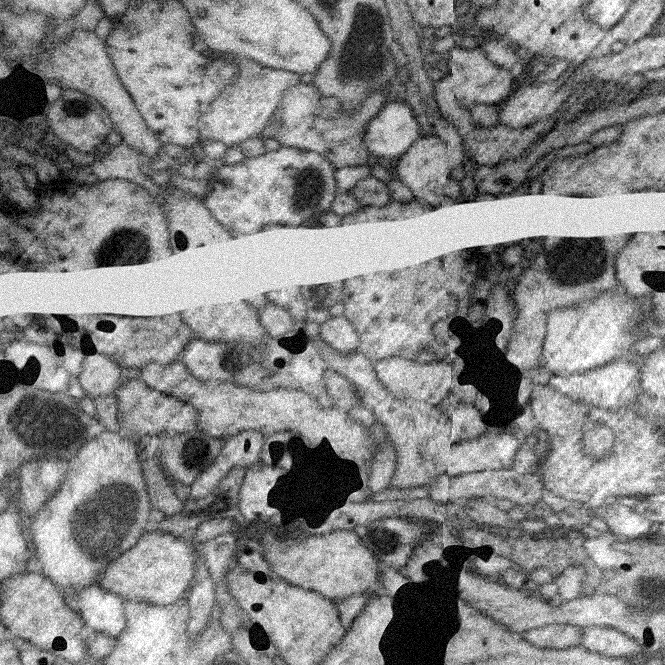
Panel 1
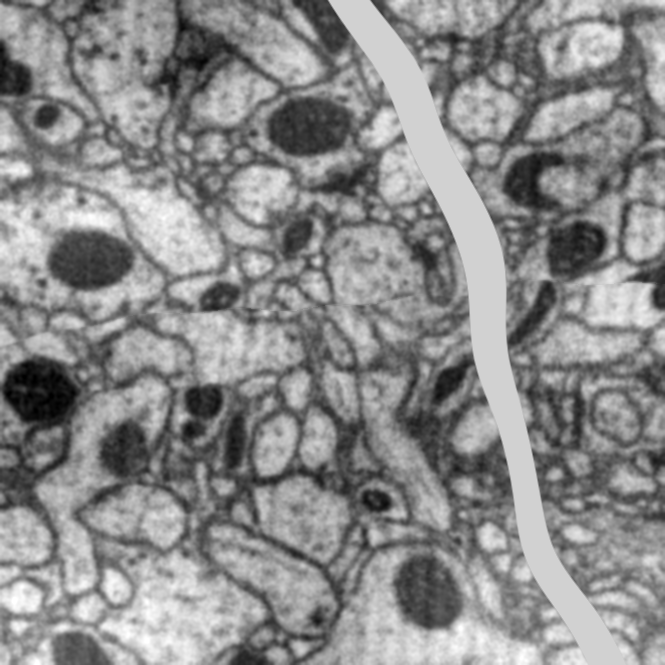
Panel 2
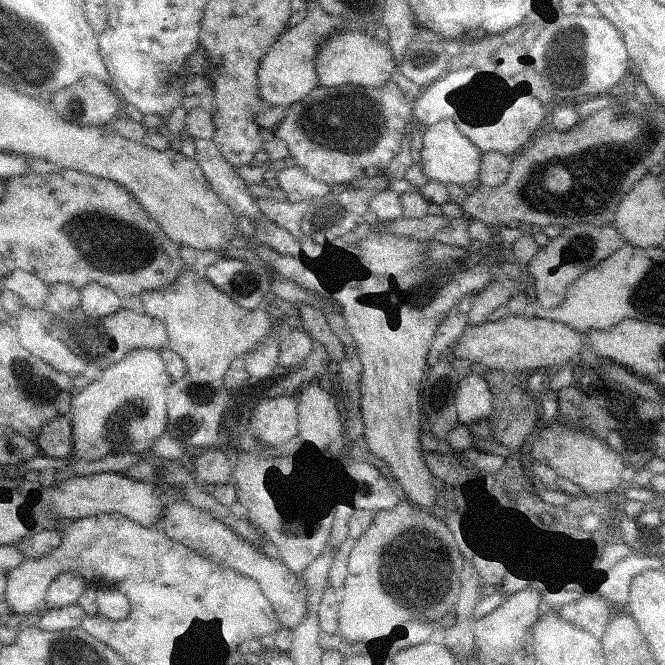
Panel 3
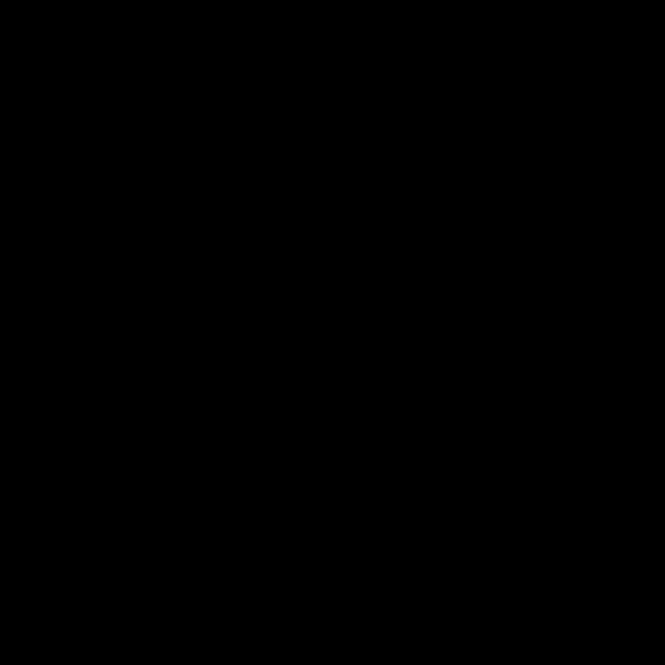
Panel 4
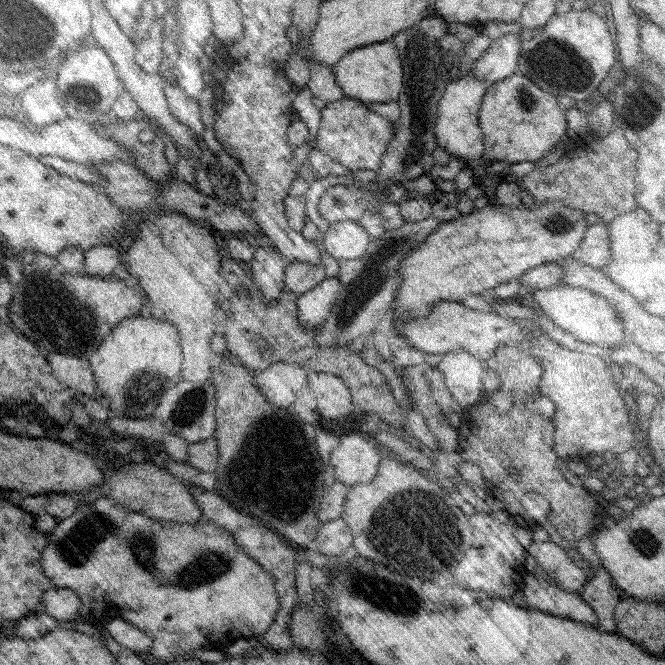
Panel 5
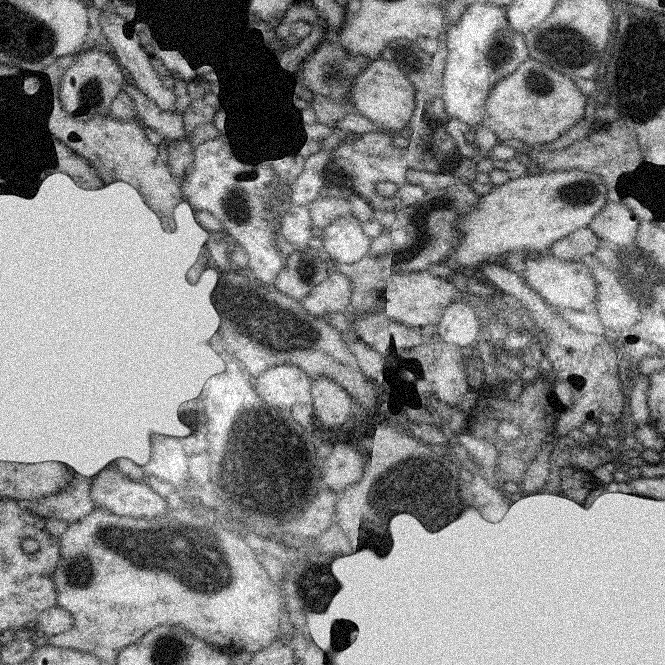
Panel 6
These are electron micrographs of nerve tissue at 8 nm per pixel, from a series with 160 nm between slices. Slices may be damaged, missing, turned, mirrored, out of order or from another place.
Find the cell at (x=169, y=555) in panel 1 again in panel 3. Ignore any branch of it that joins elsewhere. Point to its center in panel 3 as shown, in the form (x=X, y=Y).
(x=140, y=501)

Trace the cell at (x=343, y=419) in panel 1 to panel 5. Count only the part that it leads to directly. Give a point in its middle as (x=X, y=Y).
(x=177, y=264)

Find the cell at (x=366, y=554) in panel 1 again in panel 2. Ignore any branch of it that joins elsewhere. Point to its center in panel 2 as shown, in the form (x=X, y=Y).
(x=296, y=512)

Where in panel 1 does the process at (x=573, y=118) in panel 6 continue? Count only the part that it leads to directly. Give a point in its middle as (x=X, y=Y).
(x=470, y=78)

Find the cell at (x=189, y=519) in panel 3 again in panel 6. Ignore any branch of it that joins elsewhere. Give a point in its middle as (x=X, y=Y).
(x=111, y=489)

